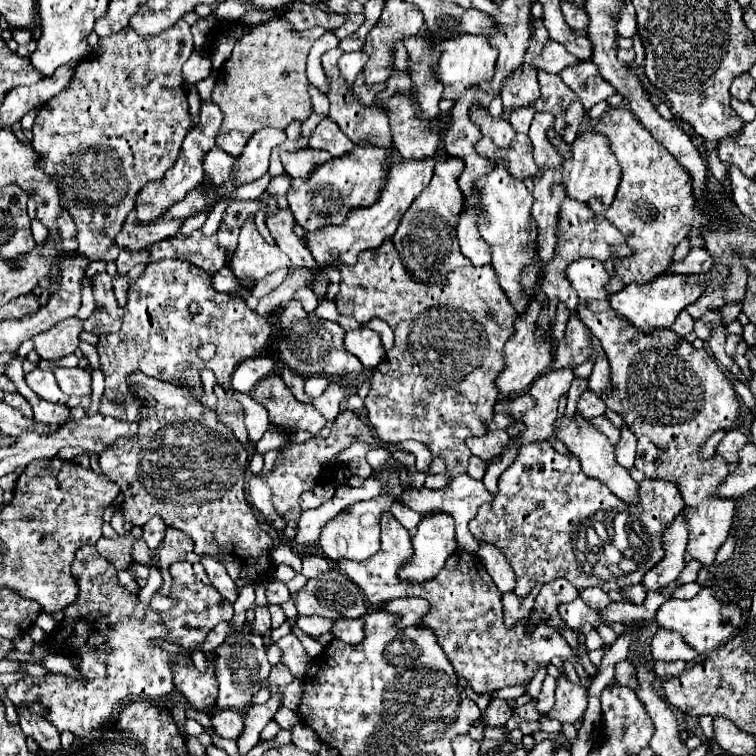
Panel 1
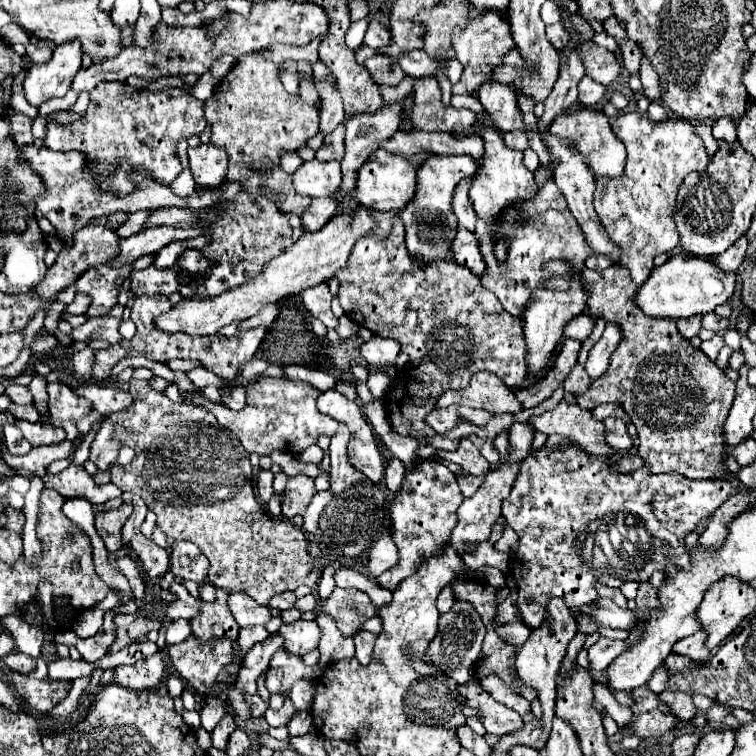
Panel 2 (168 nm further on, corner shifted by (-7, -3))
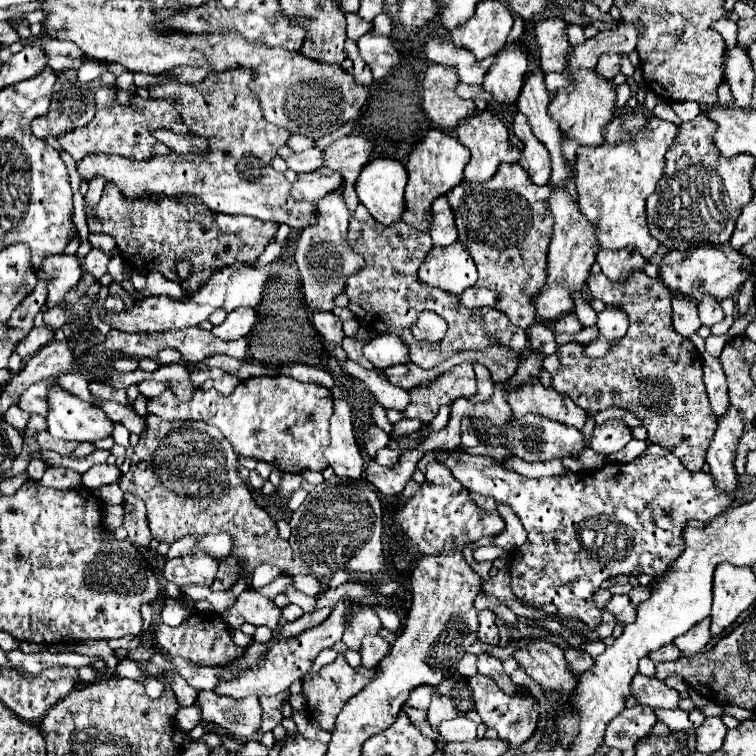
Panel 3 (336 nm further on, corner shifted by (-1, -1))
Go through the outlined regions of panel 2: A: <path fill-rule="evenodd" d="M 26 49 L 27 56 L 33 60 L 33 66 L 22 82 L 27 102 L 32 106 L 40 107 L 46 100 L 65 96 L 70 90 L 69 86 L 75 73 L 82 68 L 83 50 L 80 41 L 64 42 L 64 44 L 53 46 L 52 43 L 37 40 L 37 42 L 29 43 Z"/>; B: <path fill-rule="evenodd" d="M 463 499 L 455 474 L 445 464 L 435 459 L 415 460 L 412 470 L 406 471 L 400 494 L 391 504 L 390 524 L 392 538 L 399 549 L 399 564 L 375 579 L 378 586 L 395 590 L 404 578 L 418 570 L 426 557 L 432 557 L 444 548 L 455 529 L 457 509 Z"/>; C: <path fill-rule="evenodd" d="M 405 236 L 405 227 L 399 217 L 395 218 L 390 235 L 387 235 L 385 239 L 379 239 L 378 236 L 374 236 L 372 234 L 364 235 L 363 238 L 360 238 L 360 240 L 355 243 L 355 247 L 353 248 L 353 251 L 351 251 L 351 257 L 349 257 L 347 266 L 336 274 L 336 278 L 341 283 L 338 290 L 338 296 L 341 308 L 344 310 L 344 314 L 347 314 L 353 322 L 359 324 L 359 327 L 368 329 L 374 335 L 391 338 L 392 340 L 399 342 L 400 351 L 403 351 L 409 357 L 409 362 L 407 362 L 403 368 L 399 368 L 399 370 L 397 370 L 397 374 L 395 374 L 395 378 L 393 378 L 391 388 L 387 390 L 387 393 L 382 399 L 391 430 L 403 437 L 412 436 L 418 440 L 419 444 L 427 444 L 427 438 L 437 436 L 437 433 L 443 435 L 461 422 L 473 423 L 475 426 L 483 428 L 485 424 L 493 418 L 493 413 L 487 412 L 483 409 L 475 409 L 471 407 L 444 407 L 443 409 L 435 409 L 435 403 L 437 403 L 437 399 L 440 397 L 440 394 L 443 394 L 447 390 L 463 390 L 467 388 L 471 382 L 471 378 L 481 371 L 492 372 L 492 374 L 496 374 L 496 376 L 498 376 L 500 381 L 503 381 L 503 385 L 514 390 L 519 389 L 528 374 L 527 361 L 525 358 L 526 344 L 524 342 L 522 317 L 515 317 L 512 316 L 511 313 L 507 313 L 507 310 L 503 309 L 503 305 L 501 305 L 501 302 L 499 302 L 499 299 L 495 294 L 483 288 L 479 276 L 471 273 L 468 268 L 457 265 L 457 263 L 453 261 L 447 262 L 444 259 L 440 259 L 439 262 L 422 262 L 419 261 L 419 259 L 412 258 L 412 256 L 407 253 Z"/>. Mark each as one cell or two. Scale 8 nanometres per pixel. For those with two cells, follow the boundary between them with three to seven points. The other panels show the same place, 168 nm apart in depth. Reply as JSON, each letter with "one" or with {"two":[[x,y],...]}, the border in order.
{"A":{"two":[[53,46],[50,58],[47,61],[33,64]]},"B":"one","C":{"two":[[434,408],[424,419],[437,432]]}}

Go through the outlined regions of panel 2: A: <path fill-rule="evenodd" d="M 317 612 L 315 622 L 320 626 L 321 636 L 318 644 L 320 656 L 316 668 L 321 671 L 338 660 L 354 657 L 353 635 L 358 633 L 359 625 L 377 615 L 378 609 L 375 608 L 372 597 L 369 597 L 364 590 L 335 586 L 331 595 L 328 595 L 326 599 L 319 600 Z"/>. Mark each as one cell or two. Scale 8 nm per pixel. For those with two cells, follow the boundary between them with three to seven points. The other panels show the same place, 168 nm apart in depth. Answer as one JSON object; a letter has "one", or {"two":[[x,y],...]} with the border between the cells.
{"A":{"two":[[318,613],[326,614],[341,632],[352,637]]}}

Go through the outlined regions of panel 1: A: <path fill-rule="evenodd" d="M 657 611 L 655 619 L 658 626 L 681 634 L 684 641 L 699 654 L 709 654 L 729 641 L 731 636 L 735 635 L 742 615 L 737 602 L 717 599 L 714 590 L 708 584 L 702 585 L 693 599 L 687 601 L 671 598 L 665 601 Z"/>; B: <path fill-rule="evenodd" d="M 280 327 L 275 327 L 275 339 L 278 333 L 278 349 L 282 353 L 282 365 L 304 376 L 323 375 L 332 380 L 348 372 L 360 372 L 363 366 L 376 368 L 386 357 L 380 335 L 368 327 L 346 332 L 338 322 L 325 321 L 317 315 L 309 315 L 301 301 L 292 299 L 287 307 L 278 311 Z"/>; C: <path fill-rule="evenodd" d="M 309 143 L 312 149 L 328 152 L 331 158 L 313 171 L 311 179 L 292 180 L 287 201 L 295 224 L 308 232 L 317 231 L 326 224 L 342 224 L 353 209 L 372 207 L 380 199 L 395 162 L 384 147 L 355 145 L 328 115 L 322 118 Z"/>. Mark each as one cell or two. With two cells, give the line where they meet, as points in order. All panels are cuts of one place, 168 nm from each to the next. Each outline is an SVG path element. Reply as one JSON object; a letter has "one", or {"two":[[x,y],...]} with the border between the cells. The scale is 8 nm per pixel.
{"A":"one","B":{"two":[[346,332],[343,336],[343,346],[363,365]]},"C":{"two":[[355,145],[345,153],[331,158]]}}

